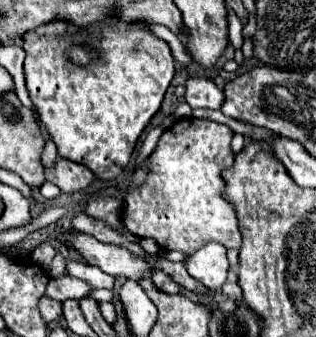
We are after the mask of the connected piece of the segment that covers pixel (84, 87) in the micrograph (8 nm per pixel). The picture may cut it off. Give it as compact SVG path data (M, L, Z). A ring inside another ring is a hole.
M117 19L105 21L101 25L87 27L93 41L89 43L95 49L105 49L103 57L89 65L73 65L67 55L65 47L73 41L65 37L67 31L77 31L79 27L65 23L65 21L53 21L51 25L43 25L35 31L27 31L23 35L23 49L27 53L25 57L25 79L27 79L27 91L33 101L33 107L39 115L39 123L49 131L53 143L57 145L59 157L83 163L89 167L97 179L111 181L119 177L125 167L131 161L131 155L135 151L137 139L143 133L143 129L149 125L151 117L159 111L161 101L165 97L165 91L173 79L175 67L173 57L169 51L169 45L151 33L139 29L135 23L127 25Z

